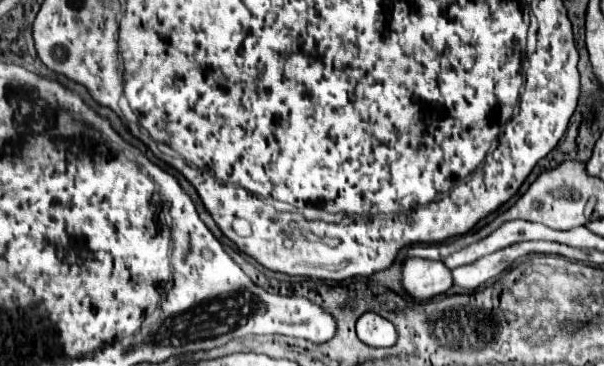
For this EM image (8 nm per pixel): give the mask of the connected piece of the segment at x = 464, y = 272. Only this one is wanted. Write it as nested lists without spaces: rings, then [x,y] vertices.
[[[519,242],[519,244],[507,246],[503,250],[497,250],[489,256],[485,256],[485,258],[479,258],[473,264],[453,268],[451,270],[453,282],[459,288],[475,290],[475,288],[483,286],[489,278],[499,276],[503,270],[507,270],[513,264],[513,260],[517,260],[521,256],[525,256],[525,242]]]

